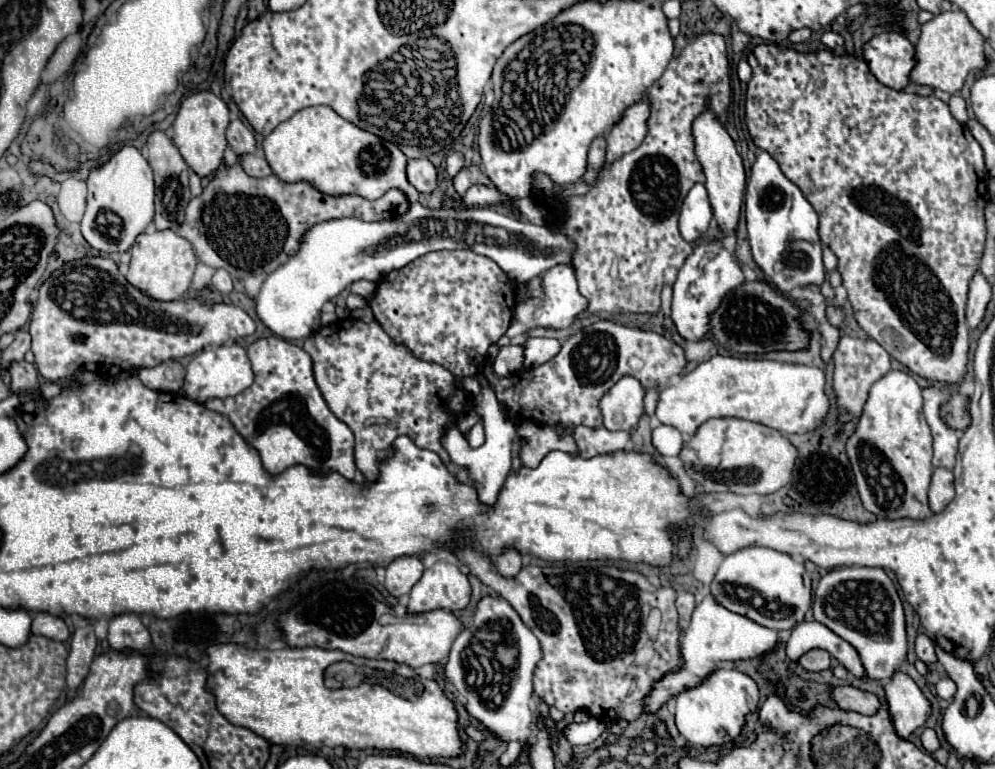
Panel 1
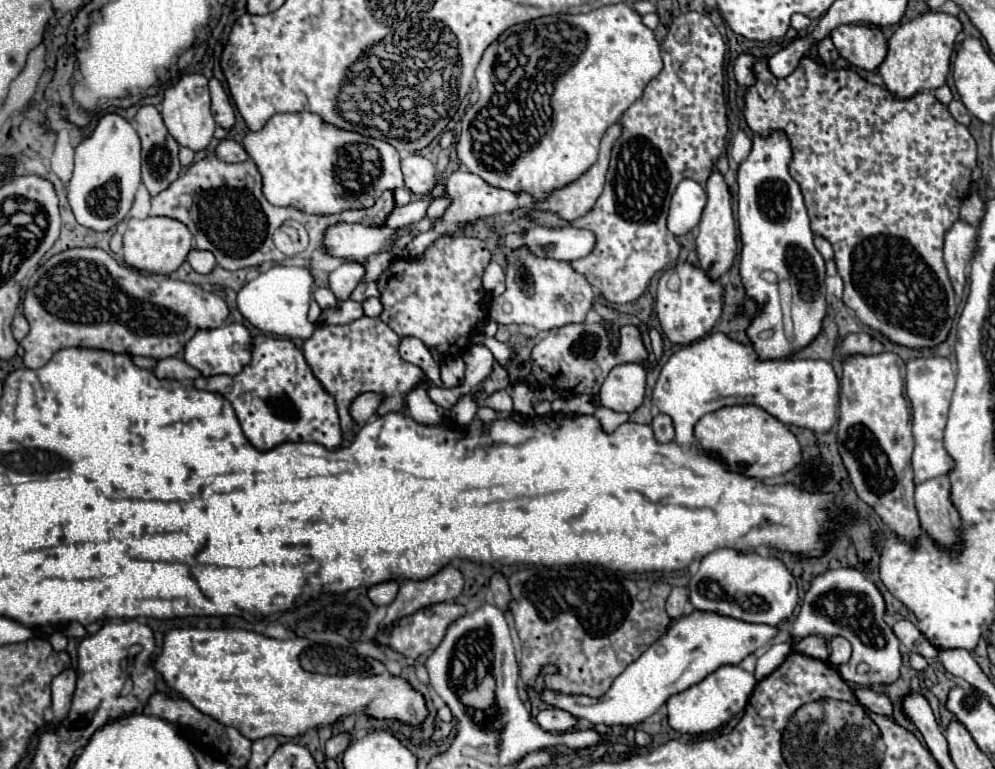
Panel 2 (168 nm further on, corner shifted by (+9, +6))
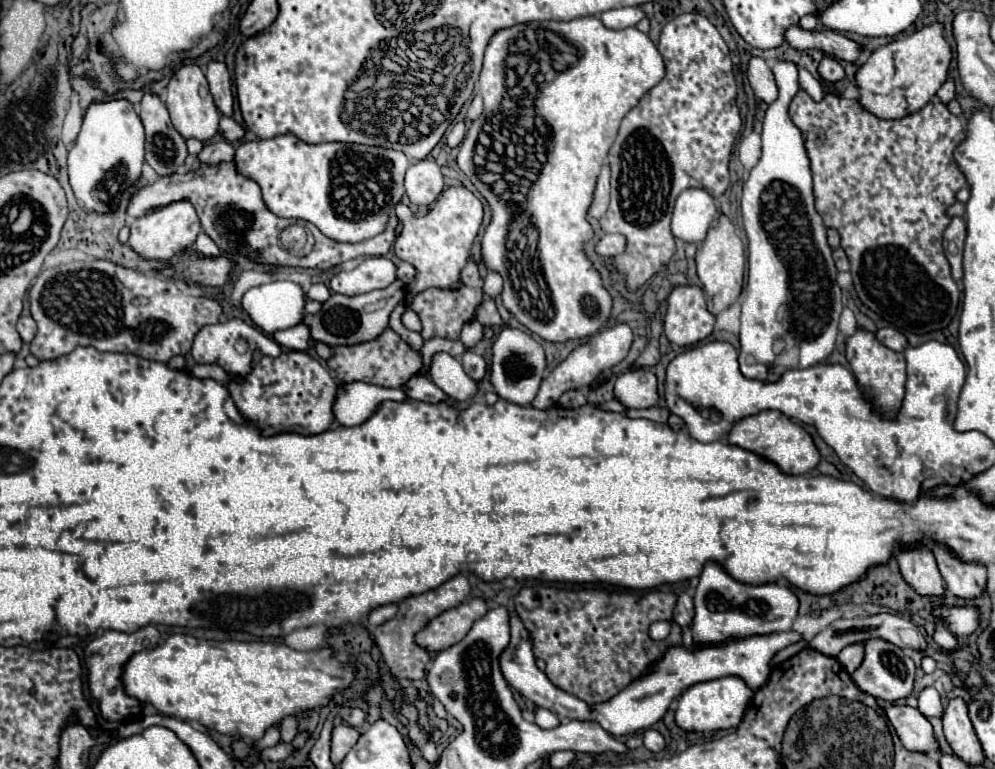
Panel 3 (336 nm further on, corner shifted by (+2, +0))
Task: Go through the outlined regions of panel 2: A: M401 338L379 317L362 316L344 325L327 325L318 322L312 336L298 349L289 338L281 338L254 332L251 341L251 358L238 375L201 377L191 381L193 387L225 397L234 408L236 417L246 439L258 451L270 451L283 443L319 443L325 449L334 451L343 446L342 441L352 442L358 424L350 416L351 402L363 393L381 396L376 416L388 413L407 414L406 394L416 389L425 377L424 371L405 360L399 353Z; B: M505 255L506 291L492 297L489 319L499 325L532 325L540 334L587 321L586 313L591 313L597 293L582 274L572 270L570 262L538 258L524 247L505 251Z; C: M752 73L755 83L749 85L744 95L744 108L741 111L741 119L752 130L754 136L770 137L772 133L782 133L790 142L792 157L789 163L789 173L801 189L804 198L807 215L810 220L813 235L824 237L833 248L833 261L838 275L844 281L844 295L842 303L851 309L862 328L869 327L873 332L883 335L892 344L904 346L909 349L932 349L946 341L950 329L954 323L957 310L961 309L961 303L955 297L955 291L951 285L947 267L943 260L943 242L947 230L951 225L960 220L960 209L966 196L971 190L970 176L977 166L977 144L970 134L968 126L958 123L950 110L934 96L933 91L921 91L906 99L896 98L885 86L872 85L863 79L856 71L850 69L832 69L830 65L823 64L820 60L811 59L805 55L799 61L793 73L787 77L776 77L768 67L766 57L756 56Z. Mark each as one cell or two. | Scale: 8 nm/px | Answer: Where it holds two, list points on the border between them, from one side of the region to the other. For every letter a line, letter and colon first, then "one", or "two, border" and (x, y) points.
A: two, border (301, 349), (303, 358), (311, 373), (335, 403), (343, 439)
B: one
C: one

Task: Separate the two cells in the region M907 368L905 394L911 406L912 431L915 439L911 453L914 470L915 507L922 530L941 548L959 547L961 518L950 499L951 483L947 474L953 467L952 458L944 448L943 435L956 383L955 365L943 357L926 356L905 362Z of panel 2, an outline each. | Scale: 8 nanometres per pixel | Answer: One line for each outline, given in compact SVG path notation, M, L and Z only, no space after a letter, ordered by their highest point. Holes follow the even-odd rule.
M926 356L905 362L907 368L905 394L911 406L912 431L915 439L911 453L914 484L948 474L953 467L952 458L944 448L943 435L956 383L955 365L943 357Z
M947 474L916 484L915 507L922 530L941 548L959 547L961 518L950 499L951 483Z

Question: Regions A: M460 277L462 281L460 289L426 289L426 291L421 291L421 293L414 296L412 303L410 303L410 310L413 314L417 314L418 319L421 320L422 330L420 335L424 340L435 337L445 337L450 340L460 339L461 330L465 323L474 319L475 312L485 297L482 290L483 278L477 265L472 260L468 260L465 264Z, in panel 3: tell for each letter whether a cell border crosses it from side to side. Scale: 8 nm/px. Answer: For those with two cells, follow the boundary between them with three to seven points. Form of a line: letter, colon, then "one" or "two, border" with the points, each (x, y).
A: one

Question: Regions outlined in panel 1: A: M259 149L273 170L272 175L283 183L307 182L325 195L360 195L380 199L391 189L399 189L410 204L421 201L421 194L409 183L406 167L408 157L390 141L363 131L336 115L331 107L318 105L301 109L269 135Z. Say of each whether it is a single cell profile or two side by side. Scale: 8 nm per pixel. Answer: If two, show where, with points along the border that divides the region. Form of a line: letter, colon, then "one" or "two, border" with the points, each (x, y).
A: one

